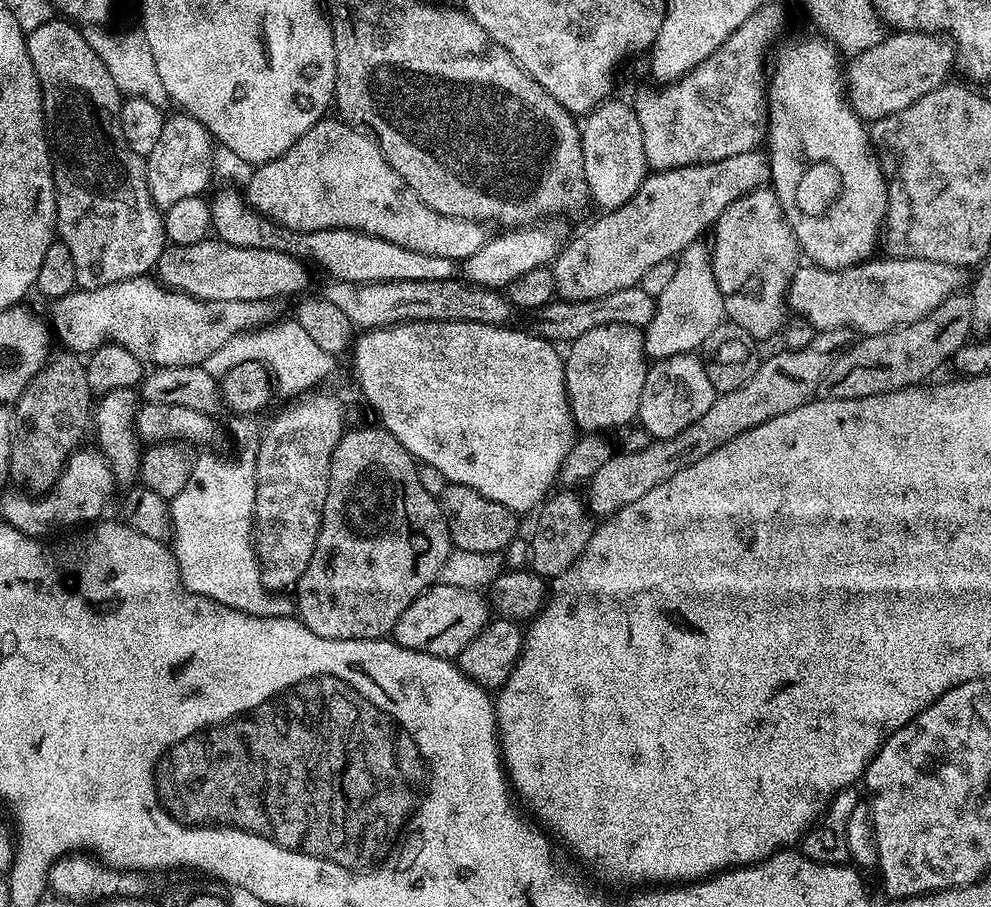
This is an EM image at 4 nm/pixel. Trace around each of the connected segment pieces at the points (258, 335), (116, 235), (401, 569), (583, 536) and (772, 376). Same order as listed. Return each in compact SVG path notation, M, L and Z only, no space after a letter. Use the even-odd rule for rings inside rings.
M288 318L285 324L276 323L230 338L230 342L222 346L222 350L214 350L214 354L210 354L210 358L204 360L203 367L209 370L227 370L239 366L241 362L262 362L271 372L279 395L281 392L284 396L294 396L298 392L307 393L312 390L307 388L314 387L331 374L332 367L338 363L337 357L321 350L308 337L306 330L302 330L302 326L296 324L295 319Z
M50 18L38 30L27 33L28 53L30 62L34 62L34 74L38 74L38 82L42 90L42 102L44 103L44 133L48 136L48 146L52 154L52 177L56 187L56 230L58 239L70 249L74 258L74 270L76 271L76 288L101 288L110 286L114 282L122 282L130 278L148 276L155 269L158 258L166 247L164 235L164 218L161 209L157 208L152 200L150 186L148 185L148 165L145 157L134 154L130 146L126 146L126 138L122 138L122 126L120 125L120 105L122 97L118 86L114 86L114 78L110 78L110 72L106 66L102 66L102 60L90 50L90 46L75 23L64 18Z
M383 426L375 427L356 428L353 432L352 429L345 431L344 437L338 442L338 446L334 450L334 458L330 462L330 482L318 542L314 546L314 554L310 558L310 566L306 566L306 574L302 574L299 584L294 589L294 608L298 613L298 618L309 630L322 638L331 640L385 639L395 629L398 618L402 618L406 606L413 604L427 588L432 587L441 579L442 566L454 550L450 530L446 526L446 518L440 509L439 499L426 494L426 489L418 480L417 461L406 450L406 446L402 446L402 442L398 442L398 438L394 438L394 434L390 434Z
M573 489L555 491L547 497L539 509L538 524L532 538L533 571L545 578L555 578L566 571L581 556L586 543L590 542L596 522L585 499Z
M847 327L830 328L815 333L813 340L804 349L787 349L776 352L772 357L761 359L758 370L750 382L746 382L738 390L721 392L716 401L682 434L674 434L674 438L653 440L644 450L628 453L617 451L597 473L594 473L587 485L587 503L597 517L613 516L622 506L630 506L630 502L638 502L646 490L654 490L666 478L674 478L680 468L698 462L698 458L706 458L706 454L714 454L718 446L730 442L738 434L758 426L762 422L770 422L770 418L778 418L778 414L786 414L789 410L798 410L798 406L807 404L816 396L816 388L825 368L832 363L834 354L849 343Z

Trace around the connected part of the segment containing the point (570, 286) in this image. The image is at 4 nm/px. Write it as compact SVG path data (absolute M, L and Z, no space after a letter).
M753 150L743 152L742 154L734 154L730 158L722 158L715 160L709 164L691 164L690 166L682 166L681 168L666 168L663 170L653 171L648 174L637 193L634 194L632 200L626 202L625 205L618 206L612 211L605 211L600 214L593 224L588 224L568 245L561 247L554 257L554 263L551 265L554 274L554 282L556 283L556 296L561 301L586 300L594 298L602 298L603 295L614 293L616 290L625 290L627 287L639 285L640 280L646 274L646 270L650 270L653 266L658 266L658 262L666 262L667 260L676 260L680 253L687 250L691 244L697 243L701 239L700 234L706 229L711 229L715 225L716 220L726 210L726 206L730 206L730 202L734 202L738 198L742 198L748 192L753 192L756 188L765 187L772 179L772 167L768 161L767 155L763 151Z

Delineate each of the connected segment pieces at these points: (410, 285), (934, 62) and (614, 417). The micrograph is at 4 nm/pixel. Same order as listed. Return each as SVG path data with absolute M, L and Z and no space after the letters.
M460 278L427 280L426 282L342 282L332 280L322 292L323 299L346 313L346 318L357 329L391 328L393 324L406 324L409 320L437 320L438 322L478 322L504 326L508 315L514 312L503 291L477 288Z
M893 31L885 35L870 50L862 50L862 54L851 57L846 64L846 99L849 108L865 122L881 120L890 114L898 114L898 110L906 110L922 94L930 94L930 90L939 88L949 79L948 71L954 68L954 48L947 39L926 32Z
M634 325L598 326L569 343L564 356L564 381L568 391L568 405L572 408L572 419L575 420L577 429L581 433L605 433L608 430L606 428L631 425L640 415L642 386L646 386L649 367L649 357L644 354L644 332Z

